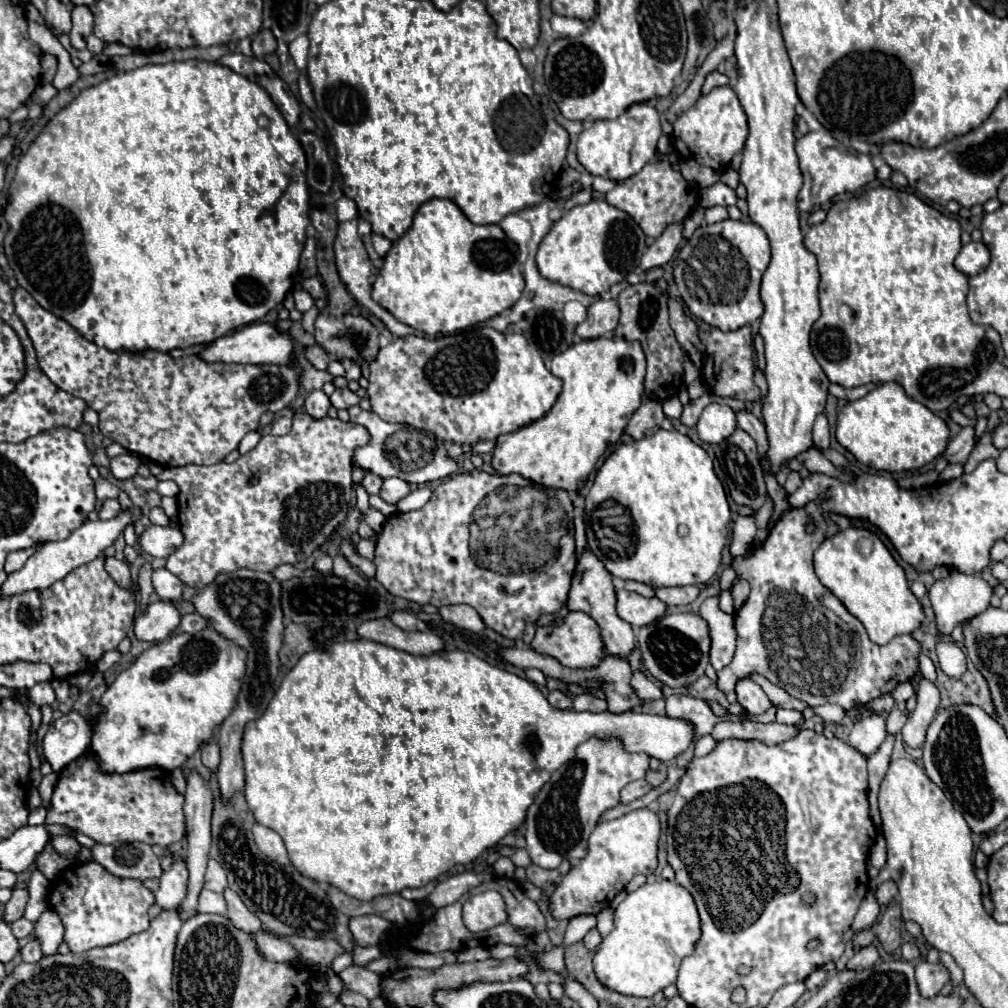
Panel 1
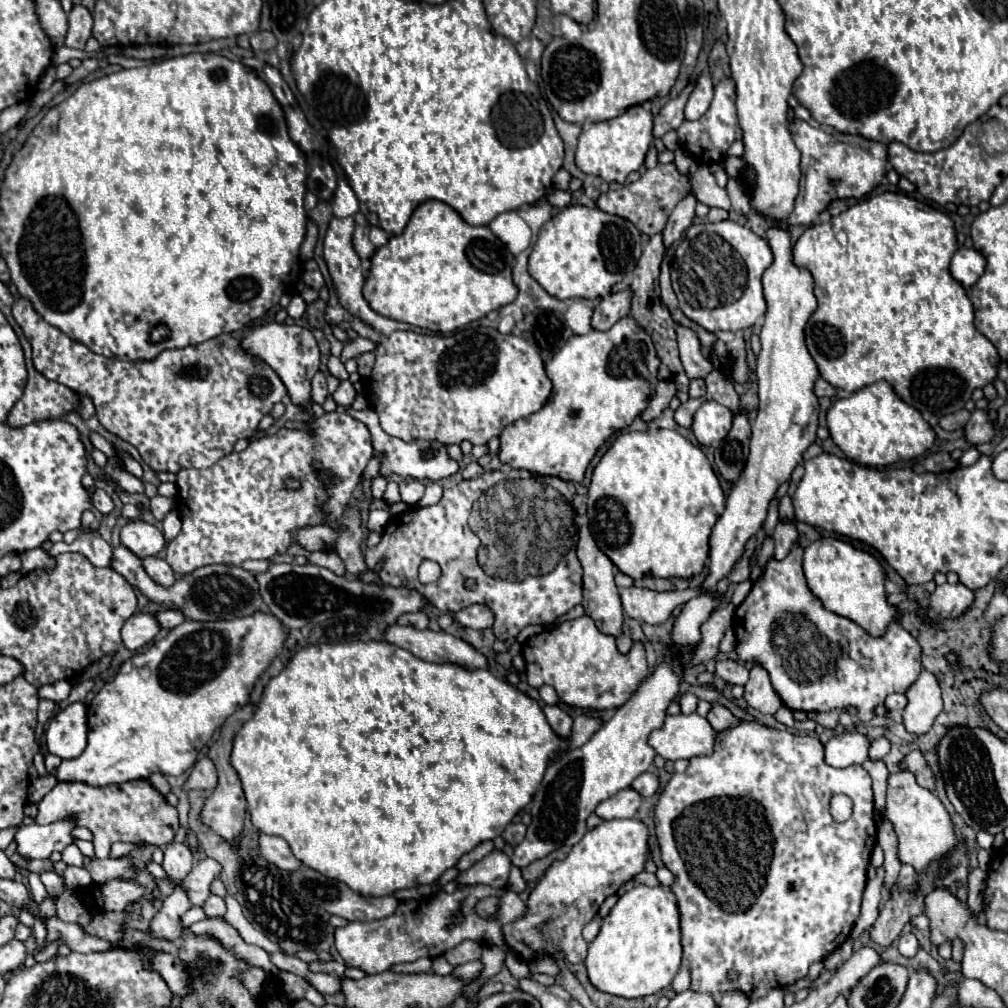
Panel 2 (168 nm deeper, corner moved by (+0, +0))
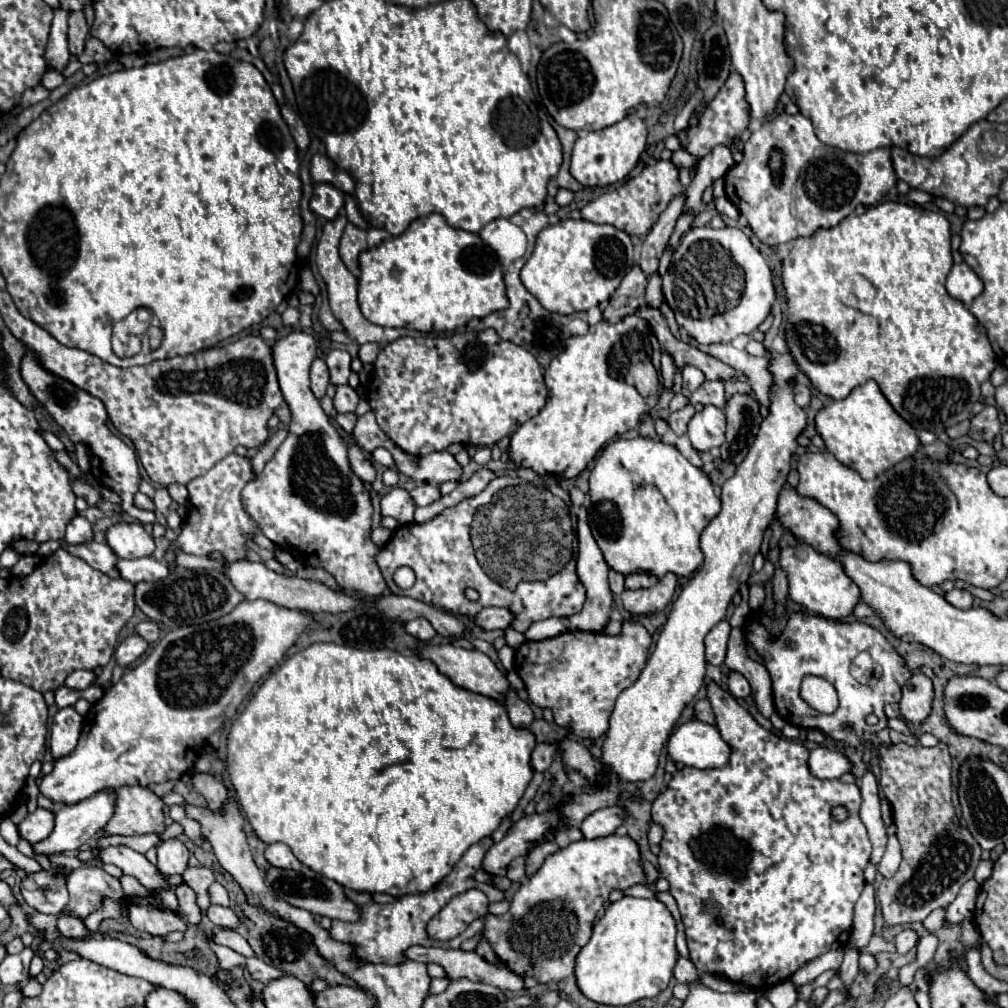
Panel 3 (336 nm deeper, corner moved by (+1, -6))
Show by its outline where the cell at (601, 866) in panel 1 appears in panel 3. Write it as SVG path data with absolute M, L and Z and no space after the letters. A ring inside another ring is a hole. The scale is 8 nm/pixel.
M609 835L601 839L581 839L559 849L539 867L539 871L523 883L505 915L491 915L485 927L459 949L473 951L483 937L497 957L513 973L531 977L539 985L559 983L575 969L579 949L589 941L593 919L613 889L627 889L645 883L647 875L641 867L639 847L627 835Z

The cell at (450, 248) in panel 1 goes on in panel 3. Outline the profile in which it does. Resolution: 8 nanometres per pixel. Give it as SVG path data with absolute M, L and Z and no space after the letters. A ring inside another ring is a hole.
M431 213L427 217L419 217L401 235L391 237L391 239L385 239L377 247L363 251L359 255L359 269L361 269L361 277L359 277L357 297L359 297L361 313L365 315L365 319L369 319L371 323L381 325L381 327L407 327L407 329L417 329L417 331L423 331L423 333L447 333L447 331L455 331L457 327L467 325L469 319L481 319L481 317L487 317L493 311L507 309L507 295L505 295L505 285L503 285L503 271L501 271L501 265L499 265L499 259L495 257L495 253L491 253L491 249L487 249L487 245L483 245L483 241L479 241L479 235L449 227L447 221L439 213Z

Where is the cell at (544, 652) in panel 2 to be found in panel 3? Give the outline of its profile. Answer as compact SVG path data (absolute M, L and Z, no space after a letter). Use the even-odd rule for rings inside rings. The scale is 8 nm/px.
M625 619L621 633L615 637L605 633L567 631L543 641L525 641L515 651L515 669L527 687L531 703L535 703L541 709L549 707L559 727L567 727L581 739L599 739L609 729L609 717L615 699L623 689L631 687L637 681L639 673L643 671L645 661L649 657L649 647L651 647L651 635L647 633L647 629L631 619Z

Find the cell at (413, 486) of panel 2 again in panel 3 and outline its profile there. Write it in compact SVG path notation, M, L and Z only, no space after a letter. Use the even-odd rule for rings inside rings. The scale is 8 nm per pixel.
M421 483L411 491L411 497L413 497L417 507L425 507L425 505L431 505L433 501L437 501L441 497L441 491L437 485L433 487L429 483Z

